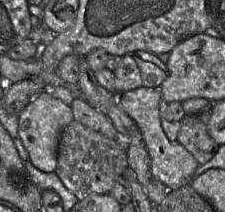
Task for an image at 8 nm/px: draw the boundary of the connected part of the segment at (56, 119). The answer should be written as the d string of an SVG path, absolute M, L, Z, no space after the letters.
M48 89L40 92L19 114L19 135L36 168L46 173L55 172L61 133L73 120L71 107L55 98Z

